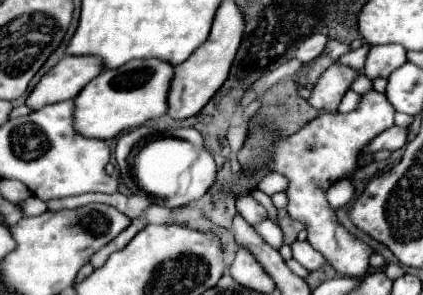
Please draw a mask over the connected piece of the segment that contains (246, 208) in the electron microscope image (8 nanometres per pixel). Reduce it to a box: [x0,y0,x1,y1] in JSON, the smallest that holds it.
[235,195,267,225]

